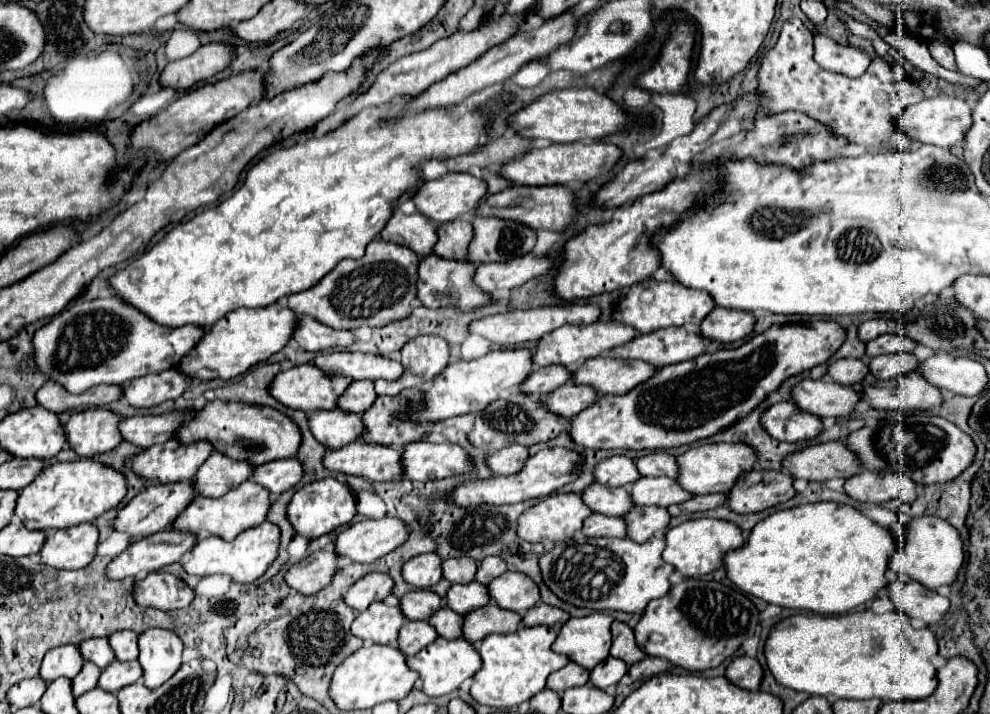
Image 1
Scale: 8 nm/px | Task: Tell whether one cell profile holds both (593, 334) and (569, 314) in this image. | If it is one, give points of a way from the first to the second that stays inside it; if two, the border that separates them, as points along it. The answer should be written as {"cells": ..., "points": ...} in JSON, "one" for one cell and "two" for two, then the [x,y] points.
{"cells":"two","points":[[539,340],[565,324],[589,325],[598,321]]}

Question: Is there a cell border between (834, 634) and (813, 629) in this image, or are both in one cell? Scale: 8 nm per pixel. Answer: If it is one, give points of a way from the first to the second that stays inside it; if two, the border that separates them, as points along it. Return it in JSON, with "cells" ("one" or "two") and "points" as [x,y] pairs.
{"cells":"one","points":[[824,632]]}

